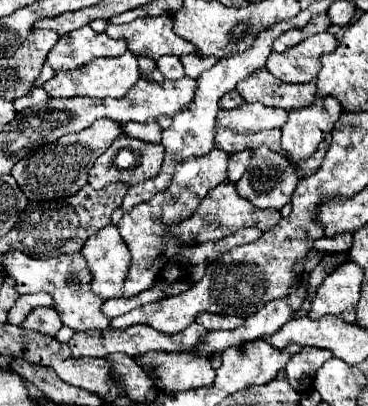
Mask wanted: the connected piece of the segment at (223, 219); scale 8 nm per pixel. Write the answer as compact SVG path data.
M225 181L221 185L217 185L215 189L211 189L205 197L205 201L197 207L195 215L191 215L189 219L181 221L177 227L171 229L171 233L183 243L183 245L197 245L197 243L205 243L205 241L217 241L223 239L243 227L257 227L261 231L271 229L273 225L277 225L277 221L281 219L279 211L275 209L257 209L255 205L251 205L249 201L245 201L233 183Z

